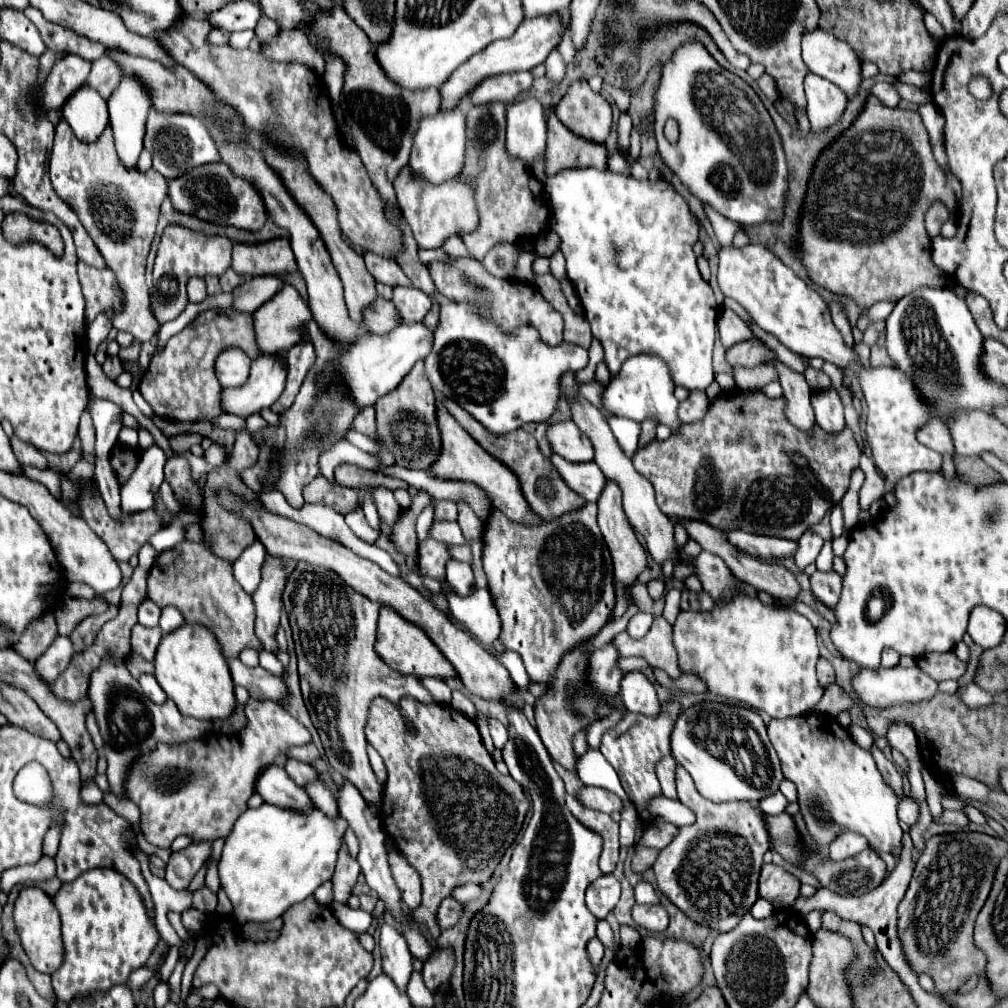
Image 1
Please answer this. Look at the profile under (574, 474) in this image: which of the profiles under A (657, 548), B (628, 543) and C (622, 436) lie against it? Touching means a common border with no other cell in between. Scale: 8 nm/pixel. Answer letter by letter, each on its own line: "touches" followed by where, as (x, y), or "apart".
A: touches (600, 468)
B: touches (602, 490)
C: apart

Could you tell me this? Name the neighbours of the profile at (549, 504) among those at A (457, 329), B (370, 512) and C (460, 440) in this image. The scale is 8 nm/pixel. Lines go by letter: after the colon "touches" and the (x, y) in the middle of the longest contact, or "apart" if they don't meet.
A: touches (476, 419)
B: apart
C: touches (491, 455)

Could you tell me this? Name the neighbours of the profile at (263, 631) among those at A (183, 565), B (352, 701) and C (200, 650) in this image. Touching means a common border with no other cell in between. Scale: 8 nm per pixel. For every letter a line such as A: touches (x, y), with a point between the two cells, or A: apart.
A: touches (254, 622)
B: touches (282, 592)
C: apart

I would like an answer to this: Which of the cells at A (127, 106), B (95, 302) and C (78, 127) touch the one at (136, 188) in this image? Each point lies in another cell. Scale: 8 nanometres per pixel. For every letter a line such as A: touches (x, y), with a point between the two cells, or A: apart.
A: touches (116, 149)
B: touches (119, 289)
C: touches (77, 136)

